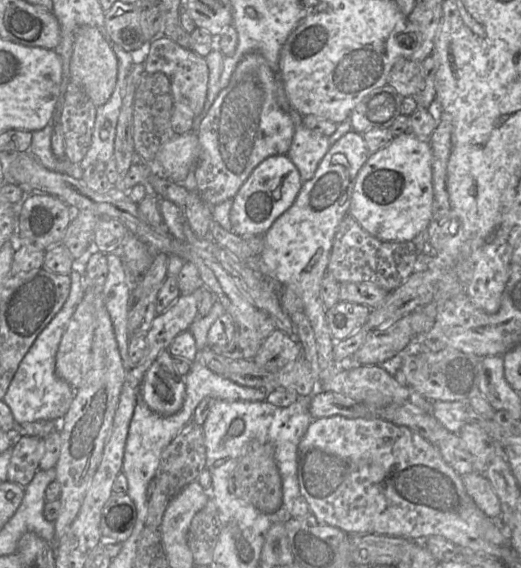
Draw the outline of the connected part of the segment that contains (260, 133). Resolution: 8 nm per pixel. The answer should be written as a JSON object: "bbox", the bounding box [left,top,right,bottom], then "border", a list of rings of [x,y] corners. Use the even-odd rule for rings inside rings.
{"bbox":[195,52,295,206],"border":[[[249,52],[237,64],[228,86],[222,89],[197,132],[199,156],[195,178],[200,197],[211,206],[234,198],[252,171],[266,158],[287,154],[294,136],[295,127],[291,117],[278,105],[276,99],[276,74],[267,60],[258,52]]]}

